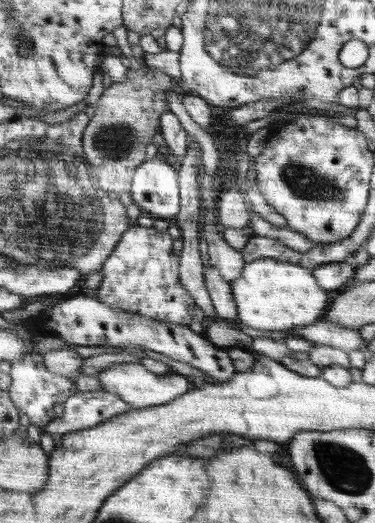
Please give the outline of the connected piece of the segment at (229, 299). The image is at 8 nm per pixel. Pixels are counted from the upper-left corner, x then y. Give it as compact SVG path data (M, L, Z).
M212 266L205 268L204 278L217 318L228 323L238 320L236 301L234 301L234 295L232 295L232 289L228 282L220 277L218 270Z

